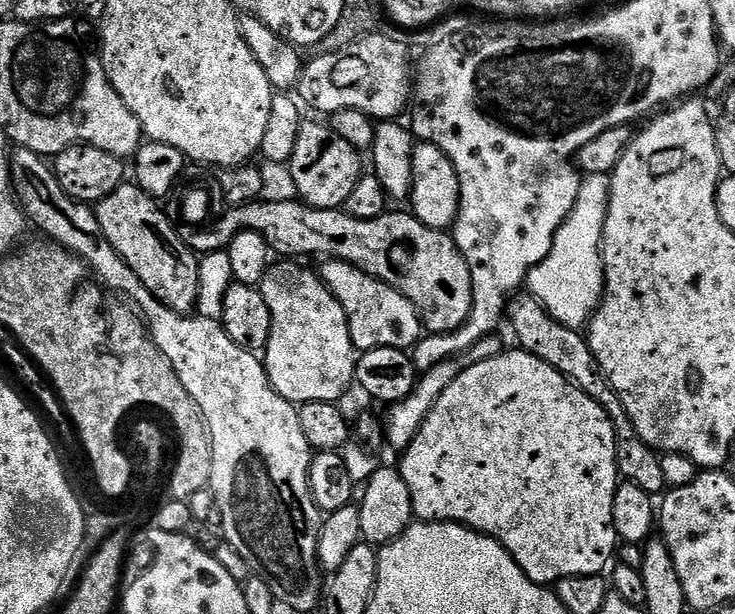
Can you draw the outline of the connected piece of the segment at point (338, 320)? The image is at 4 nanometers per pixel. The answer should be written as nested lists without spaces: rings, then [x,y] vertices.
[[[280,262],[284,264],[273,263],[265,274],[262,283],[259,285],[259,290],[266,298],[266,306],[270,306],[270,314],[272,315],[272,333],[268,339],[268,346],[262,353],[264,367],[268,370],[268,380],[274,386],[274,390],[278,390],[278,394],[282,394],[282,398],[291,400],[293,404],[299,406],[309,404],[310,402],[336,402],[341,398],[340,395],[347,390],[348,387],[353,387],[354,377],[356,375],[356,361],[358,353],[352,347],[352,339],[350,338],[350,326],[346,314],[342,310],[342,306],[338,302],[338,298],[334,298],[334,294],[324,285],[323,280],[315,271],[312,272],[308,268],[303,268],[303,263],[300,262]]]

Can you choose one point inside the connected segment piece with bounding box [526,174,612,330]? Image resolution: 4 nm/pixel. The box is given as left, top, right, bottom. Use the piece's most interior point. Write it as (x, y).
(569, 283)

